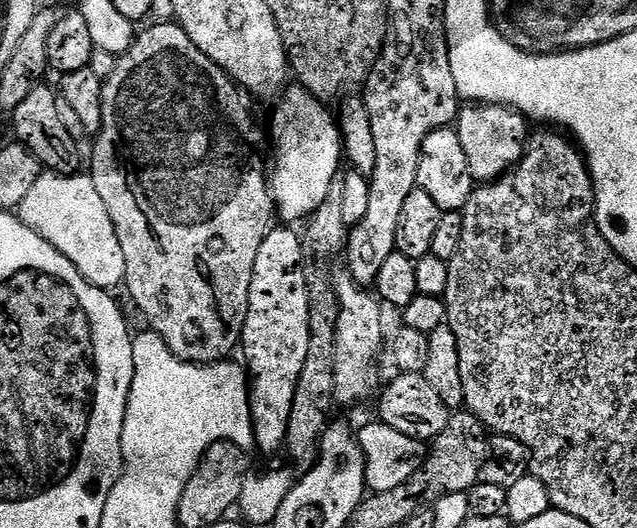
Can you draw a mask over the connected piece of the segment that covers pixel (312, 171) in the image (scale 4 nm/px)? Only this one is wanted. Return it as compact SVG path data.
M293 86L277 108L277 117L273 120L273 136L277 139L277 169L271 172L271 191L276 215L285 219L282 221L304 221L312 216L319 202L327 198L331 182L338 179L342 171L341 132L334 113L325 108L328 107L322 101L300 86Z

